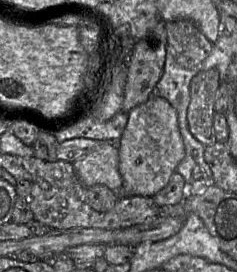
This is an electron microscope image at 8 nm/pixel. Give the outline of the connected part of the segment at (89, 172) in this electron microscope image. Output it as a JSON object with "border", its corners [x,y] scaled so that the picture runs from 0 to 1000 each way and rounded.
{"border":[[[426,522],[384,555],[308,596],[312,629],[367,691],[439,676],[477,702],[506,702],[519,658],[502,632],[494,522]]]}

